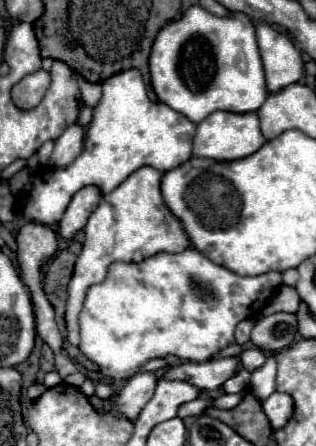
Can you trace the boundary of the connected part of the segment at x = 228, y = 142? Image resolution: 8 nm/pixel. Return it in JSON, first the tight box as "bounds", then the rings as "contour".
{"bounds":[193,112,265,162],"contour":[[[213,112],[203,122],[197,124],[195,140],[193,140],[193,156],[211,158],[219,162],[241,160],[253,152],[257,152],[265,144],[265,138],[259,130],[259,118],[255,112],[251,114],[233,114],[233,112]]]}

